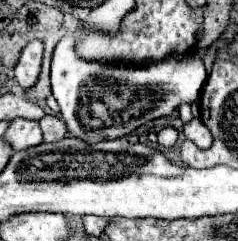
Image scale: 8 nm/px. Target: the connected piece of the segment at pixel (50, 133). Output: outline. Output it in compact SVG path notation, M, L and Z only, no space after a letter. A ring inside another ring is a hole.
M44 115L40 119L40 127L44 133L44 141L58 141L66 135L66 125L56 115Z

